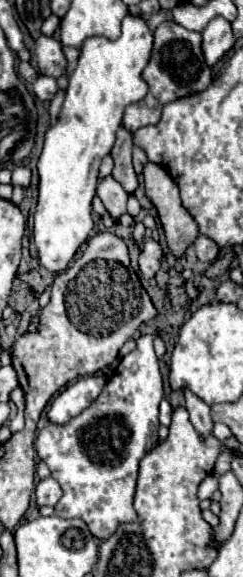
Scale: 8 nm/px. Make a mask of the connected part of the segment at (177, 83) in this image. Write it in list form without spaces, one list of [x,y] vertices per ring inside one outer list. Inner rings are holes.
[[[163,21],[155,29],[153,37],[155,37],[153,53],[151,53],[151,59],[149,59],[149,65],[143,71],[143,79],[149,85],[149,93],[141,101],[131,103],[125,109],[125,115],[123,115],[123,127],[131,133],[137,131],[139,127],[155,125],[161,117],[161,109],[163,109],[165,103],[189,97],[193,93],[201,93],[213,81],[211,67],[205,63],[205,57],[203,57],[201,33],[187,31],[185,27],[181,27],[173,21]]]

